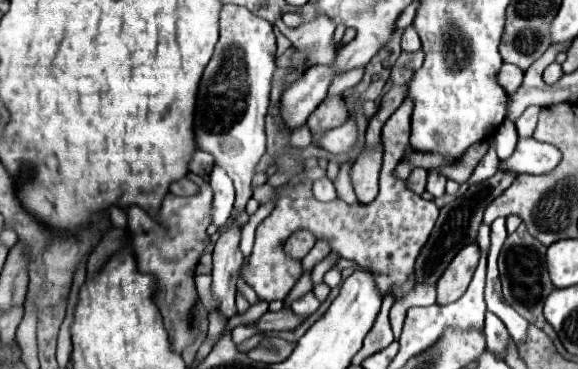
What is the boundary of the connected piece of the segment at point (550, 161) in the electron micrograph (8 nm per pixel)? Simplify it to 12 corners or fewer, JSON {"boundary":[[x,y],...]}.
{"boundary":[[519,138],[499,164],[515,174],[543,174],[559,164],[559,150]]}

